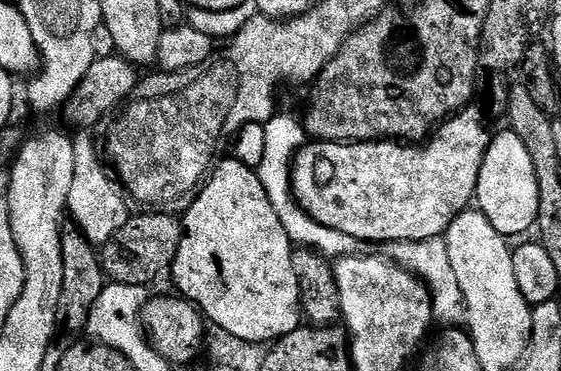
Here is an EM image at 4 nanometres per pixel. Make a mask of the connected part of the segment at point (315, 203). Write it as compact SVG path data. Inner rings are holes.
M471 104L447 118L433 131L432 137L421 144L407 144L401 140L311 141L294 157L291 184L295 201L317 224L347 233L365 244L419 242L442 238L452 220L471 209L478 192L480 168L490 147L492 130L486 127L487 119L476 106Z

